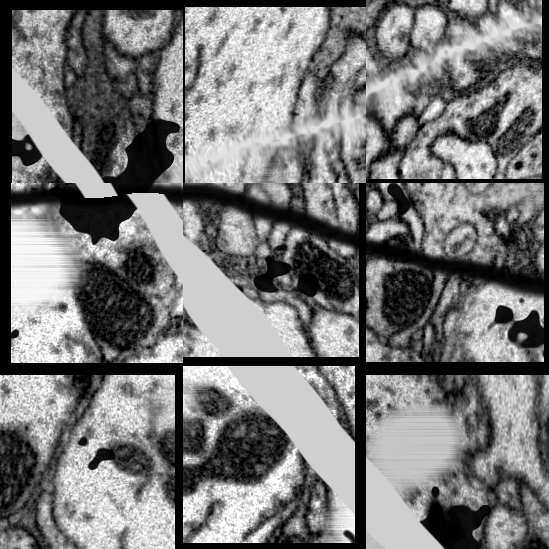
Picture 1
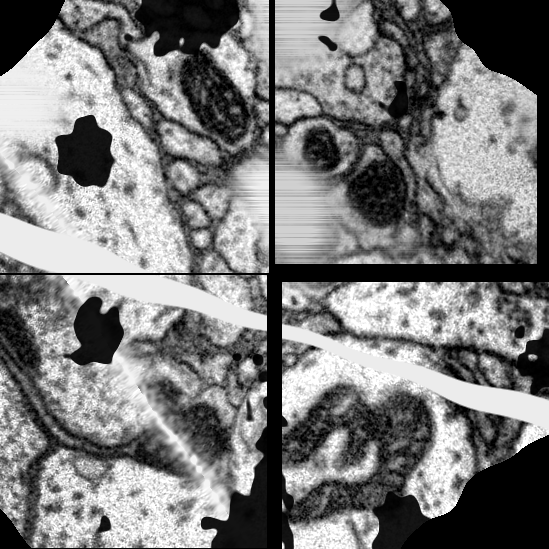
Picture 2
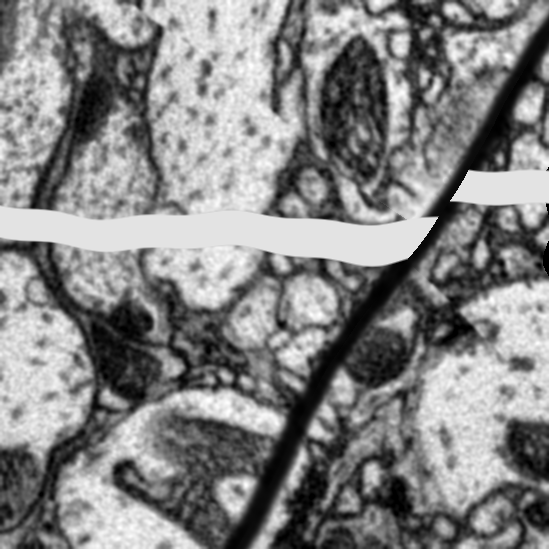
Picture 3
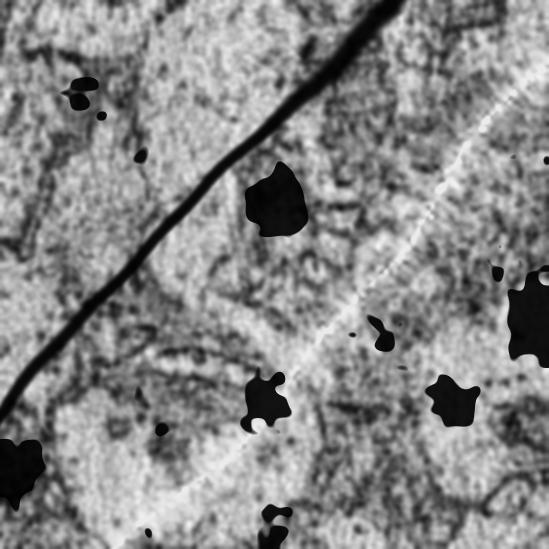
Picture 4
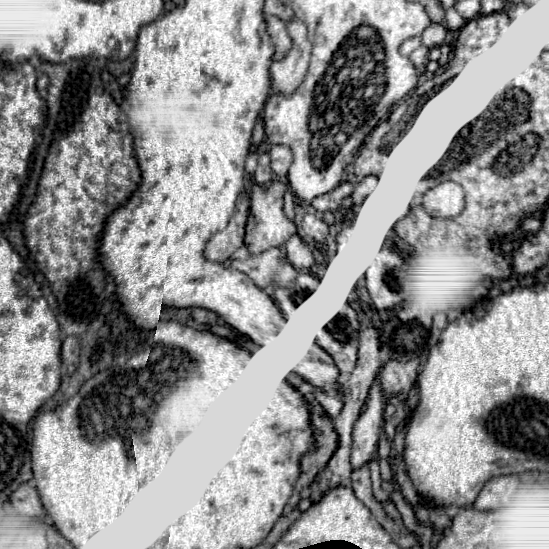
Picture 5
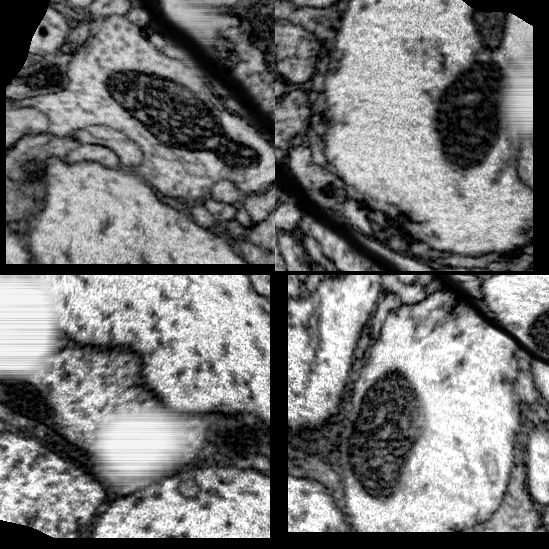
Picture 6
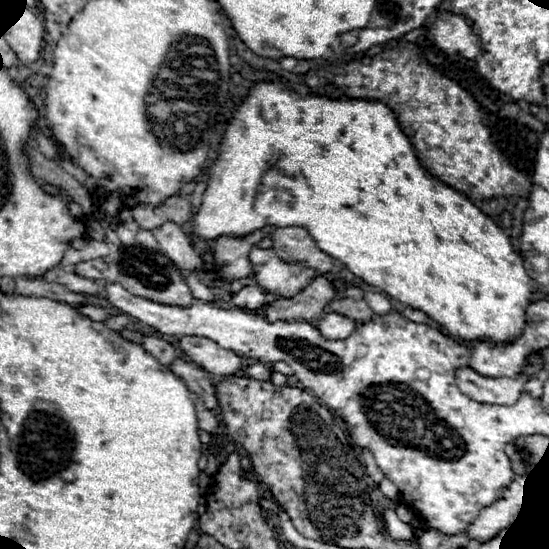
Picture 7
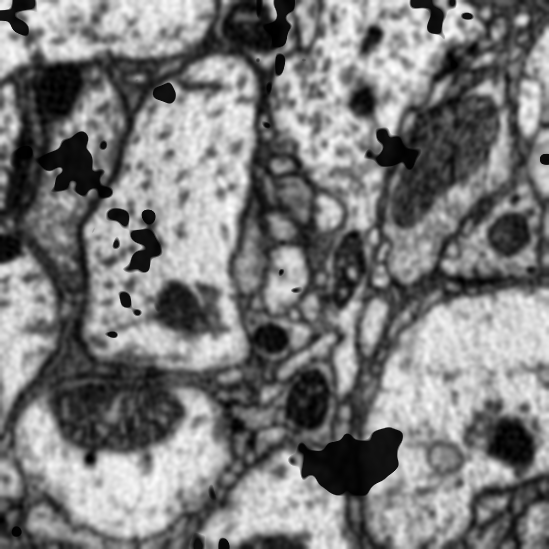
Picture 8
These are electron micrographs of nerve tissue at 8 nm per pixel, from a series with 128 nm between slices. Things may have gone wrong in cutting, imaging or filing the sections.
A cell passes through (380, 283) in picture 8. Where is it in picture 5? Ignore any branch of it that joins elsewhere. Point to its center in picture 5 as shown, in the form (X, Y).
(368, 185)

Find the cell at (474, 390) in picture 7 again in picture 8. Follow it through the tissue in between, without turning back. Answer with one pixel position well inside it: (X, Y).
(307, 8)

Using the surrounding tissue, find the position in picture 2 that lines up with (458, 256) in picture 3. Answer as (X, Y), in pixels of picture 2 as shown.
(398, 76)

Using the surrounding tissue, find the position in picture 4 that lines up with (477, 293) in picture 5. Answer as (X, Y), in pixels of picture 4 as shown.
(480, 282)

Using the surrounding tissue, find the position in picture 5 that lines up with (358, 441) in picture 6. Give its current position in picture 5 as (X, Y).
(105, 387)

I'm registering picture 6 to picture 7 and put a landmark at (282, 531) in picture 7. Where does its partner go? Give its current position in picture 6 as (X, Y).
(249, 32)

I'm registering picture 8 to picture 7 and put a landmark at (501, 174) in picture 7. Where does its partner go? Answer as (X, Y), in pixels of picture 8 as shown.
(96, 93)

